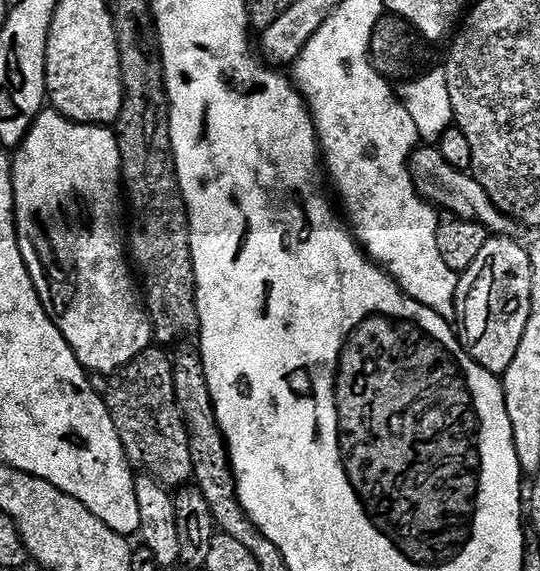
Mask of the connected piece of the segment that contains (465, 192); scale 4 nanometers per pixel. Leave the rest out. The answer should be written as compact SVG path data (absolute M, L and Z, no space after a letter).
M419 147L411 154L409 162L411 182L416 192L424 201L467 221L479 221L487 229L488 234L511 237L517 229L516 222L497 208L487 198L487 193L475 181L470 172L455 169L442 158L438 148Z

